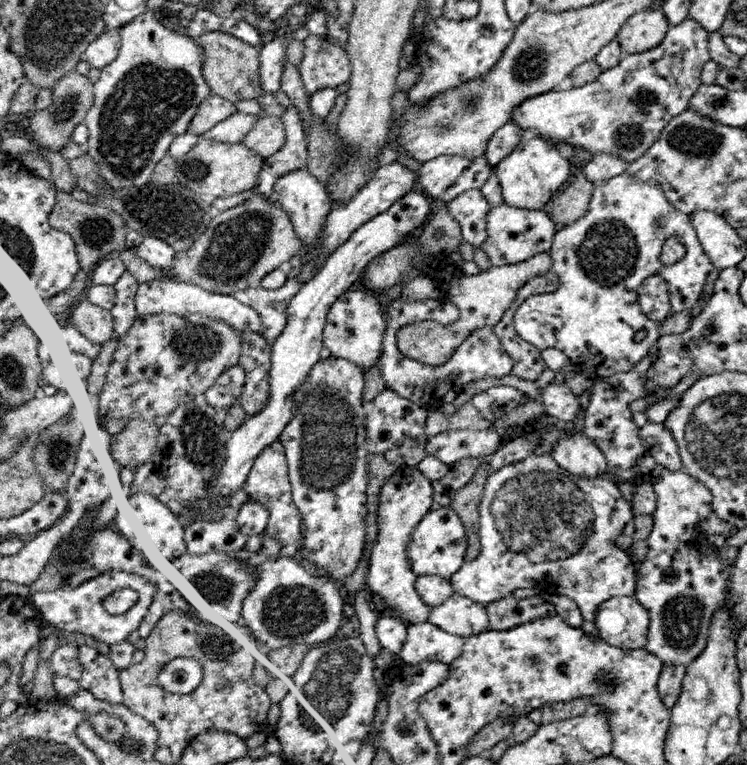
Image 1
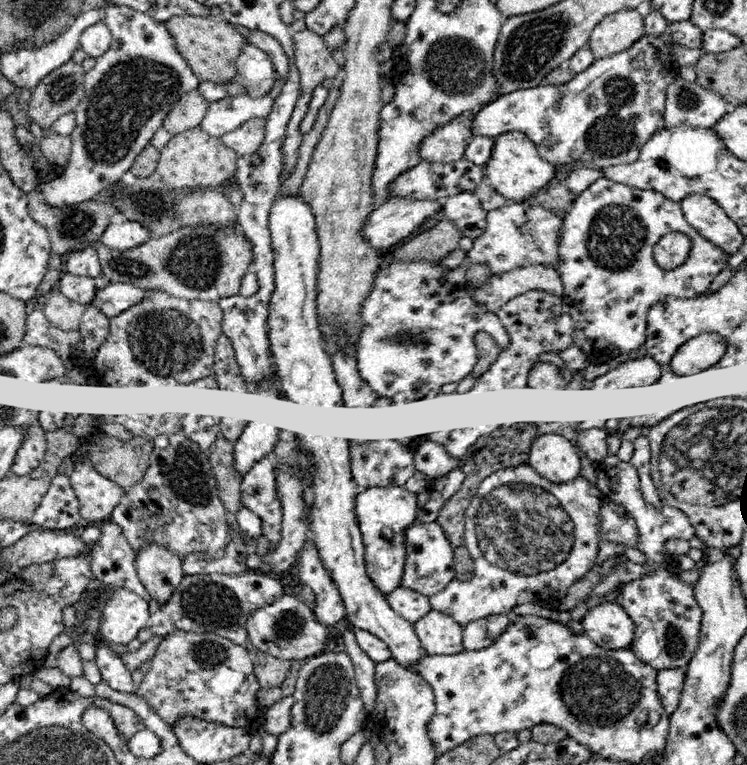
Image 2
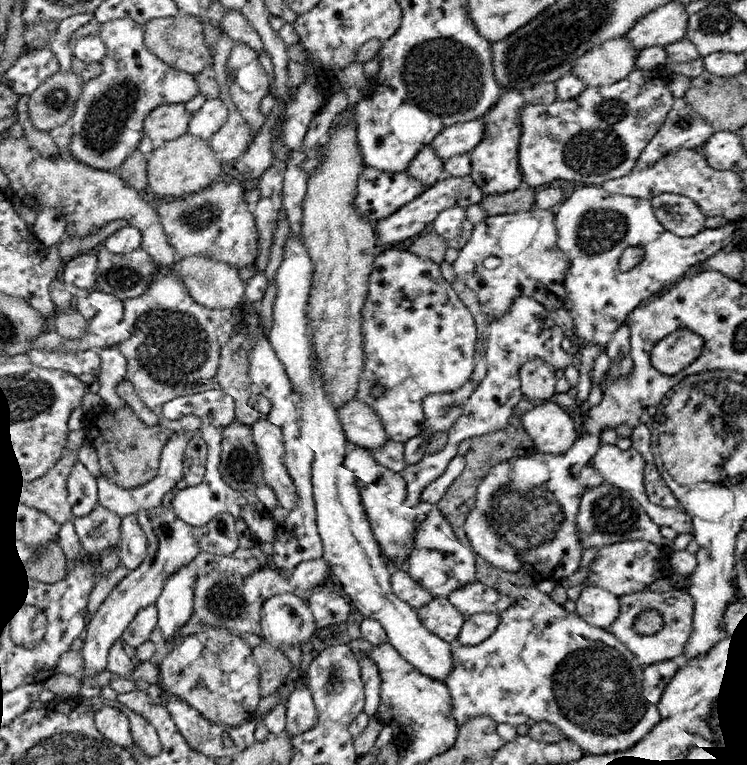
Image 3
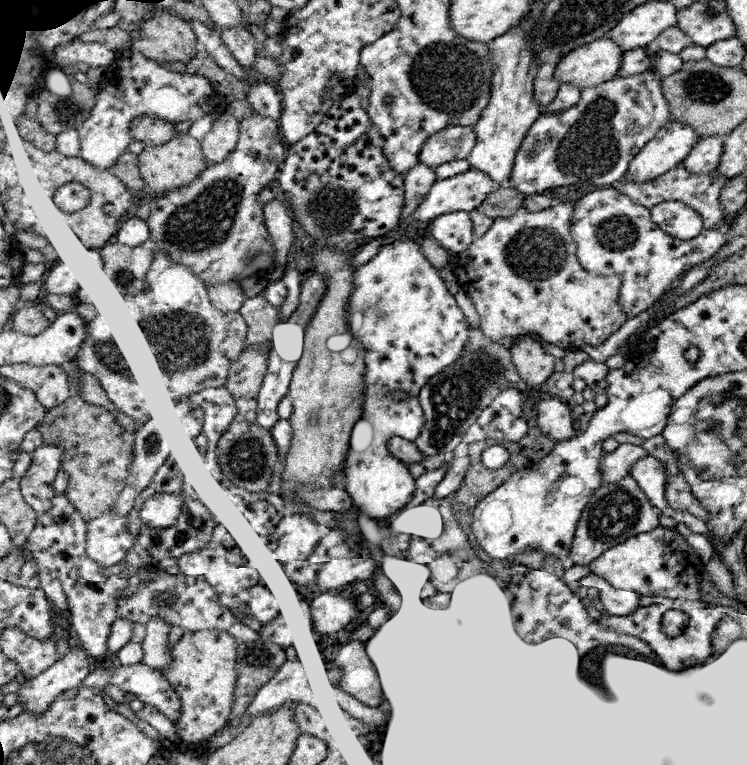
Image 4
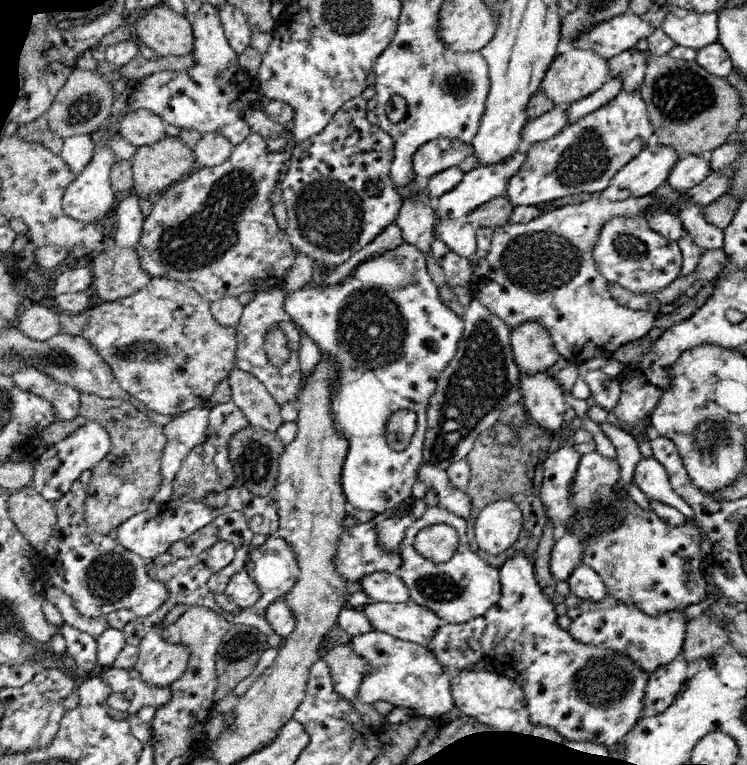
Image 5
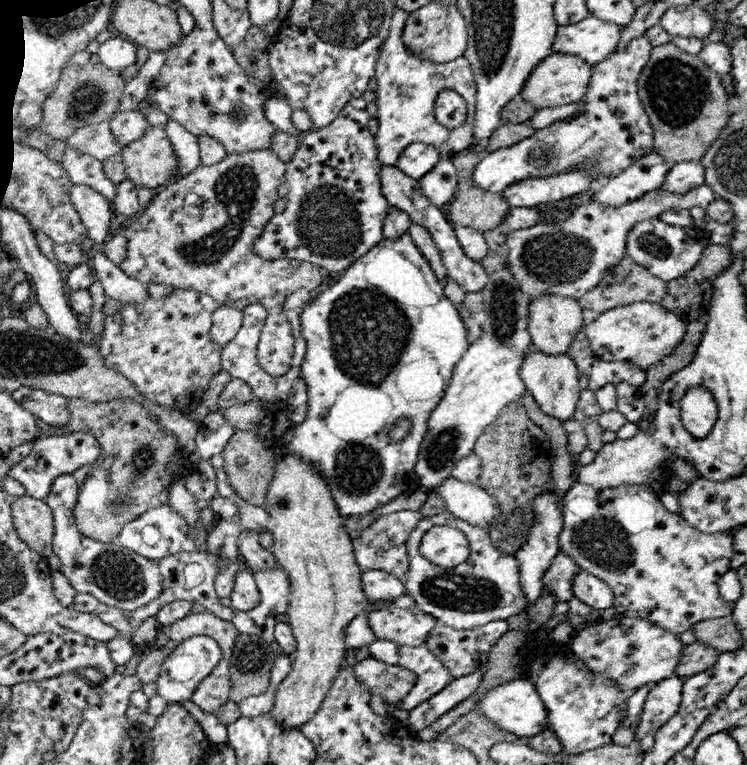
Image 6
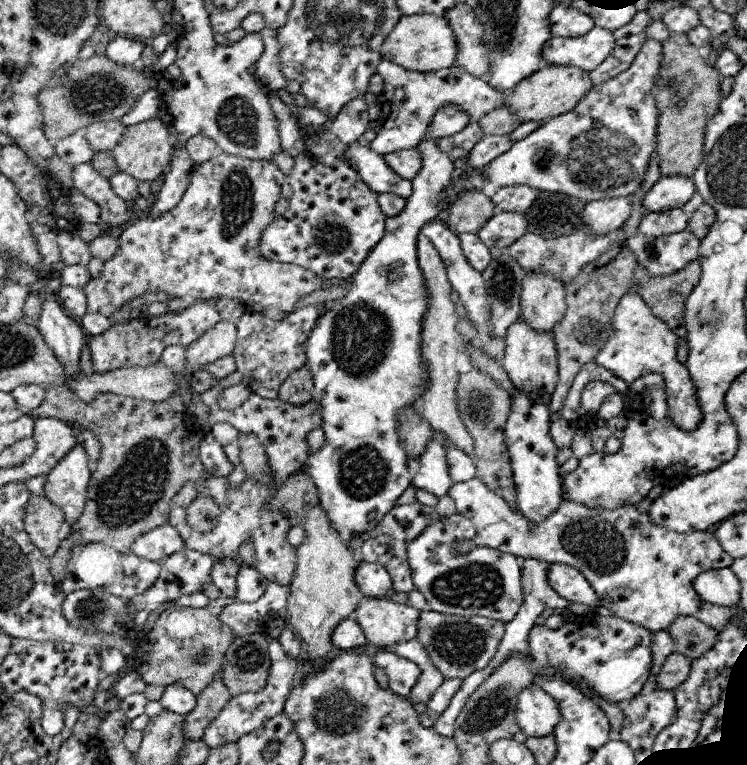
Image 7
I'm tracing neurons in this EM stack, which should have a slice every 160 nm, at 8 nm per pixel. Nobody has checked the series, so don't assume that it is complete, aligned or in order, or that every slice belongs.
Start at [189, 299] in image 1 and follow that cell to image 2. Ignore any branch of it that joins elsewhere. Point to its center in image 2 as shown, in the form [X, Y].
[115, 298]

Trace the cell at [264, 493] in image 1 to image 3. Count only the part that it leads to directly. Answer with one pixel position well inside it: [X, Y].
[268, 436]

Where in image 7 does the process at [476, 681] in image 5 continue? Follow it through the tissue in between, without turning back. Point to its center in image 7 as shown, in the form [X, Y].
[538, 715]

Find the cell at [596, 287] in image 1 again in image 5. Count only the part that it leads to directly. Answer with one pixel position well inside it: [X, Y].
[630, 253]

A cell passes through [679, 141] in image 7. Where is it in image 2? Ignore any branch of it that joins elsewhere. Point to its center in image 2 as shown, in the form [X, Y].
[732, 76]

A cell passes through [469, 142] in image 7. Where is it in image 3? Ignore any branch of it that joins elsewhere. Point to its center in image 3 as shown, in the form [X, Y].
[438, 70]

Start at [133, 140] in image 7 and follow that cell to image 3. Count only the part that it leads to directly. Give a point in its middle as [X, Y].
[186, 165]

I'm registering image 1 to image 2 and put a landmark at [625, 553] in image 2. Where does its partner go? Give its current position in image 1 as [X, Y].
[640, 540]

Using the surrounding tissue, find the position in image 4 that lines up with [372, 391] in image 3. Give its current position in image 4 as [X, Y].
[381, 392]

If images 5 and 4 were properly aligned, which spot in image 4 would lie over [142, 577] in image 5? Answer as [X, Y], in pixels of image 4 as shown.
[146, 582]

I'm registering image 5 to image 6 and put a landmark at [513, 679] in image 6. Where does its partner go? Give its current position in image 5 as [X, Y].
[510, 676]

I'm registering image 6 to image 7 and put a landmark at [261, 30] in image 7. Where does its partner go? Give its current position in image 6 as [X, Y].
[264, 33]

